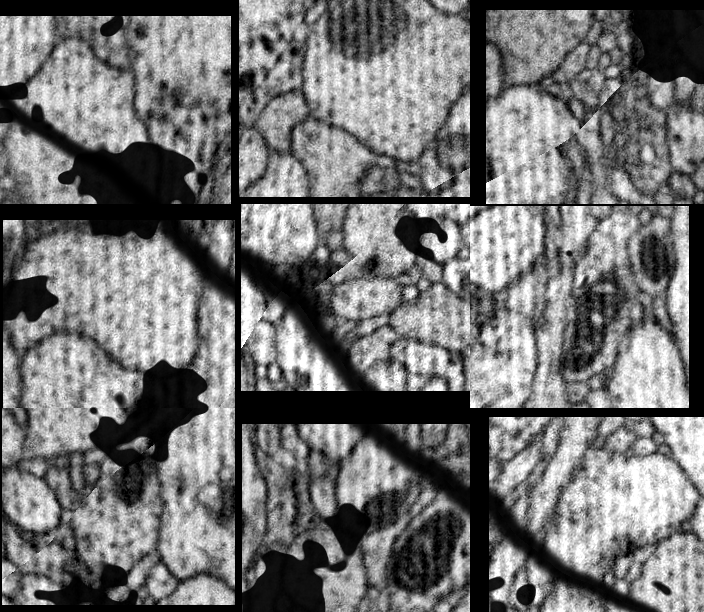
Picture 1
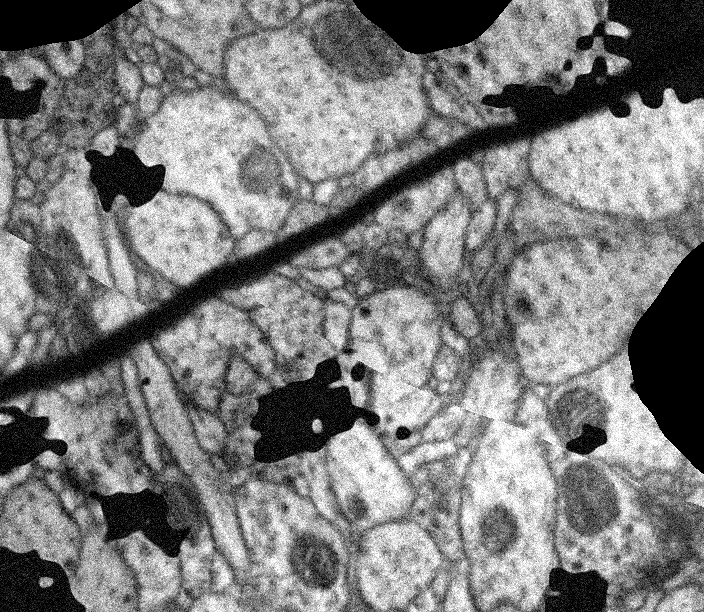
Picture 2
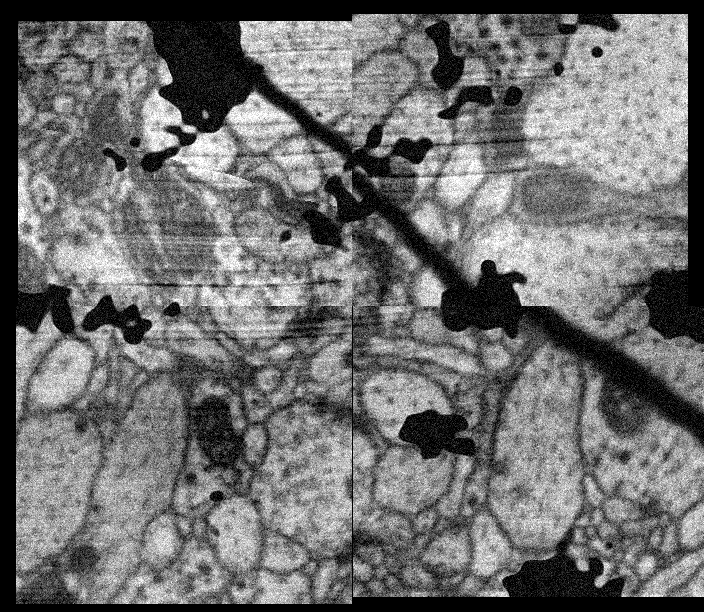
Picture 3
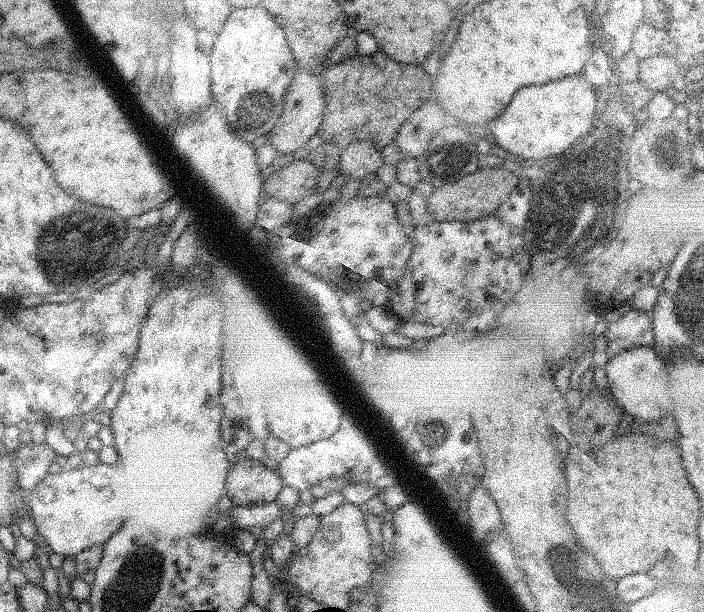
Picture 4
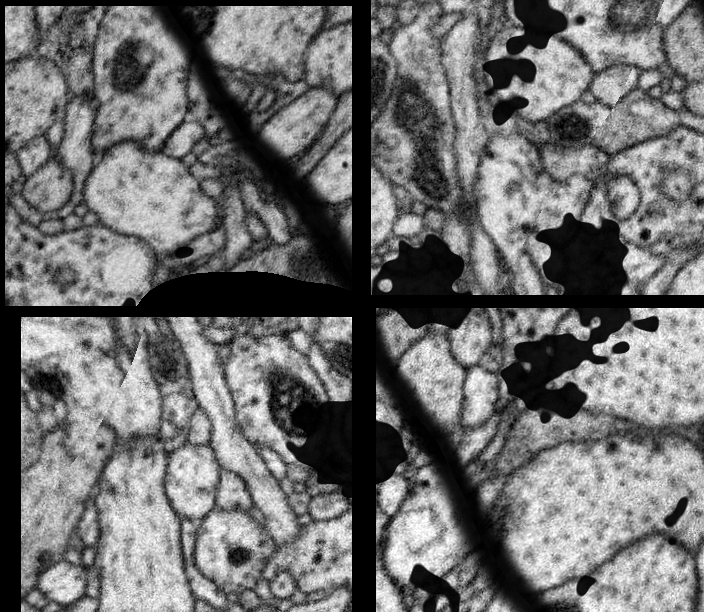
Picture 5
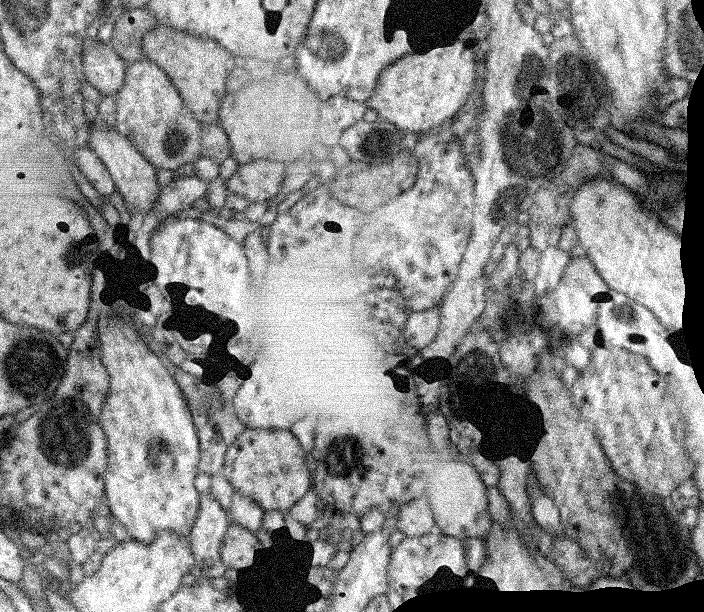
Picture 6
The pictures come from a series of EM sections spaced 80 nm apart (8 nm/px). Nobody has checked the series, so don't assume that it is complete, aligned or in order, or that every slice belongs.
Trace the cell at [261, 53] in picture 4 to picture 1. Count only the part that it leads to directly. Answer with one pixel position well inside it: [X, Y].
[273, 220]

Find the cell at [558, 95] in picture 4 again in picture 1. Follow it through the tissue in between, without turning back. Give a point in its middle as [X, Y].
[501, 242]

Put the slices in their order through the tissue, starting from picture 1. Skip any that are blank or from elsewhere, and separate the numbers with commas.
1, 5, 2, 6, 3, 4

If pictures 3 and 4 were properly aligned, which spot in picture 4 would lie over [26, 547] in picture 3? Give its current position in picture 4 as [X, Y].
[623, 551]

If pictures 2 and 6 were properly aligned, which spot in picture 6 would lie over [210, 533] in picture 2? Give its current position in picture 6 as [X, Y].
[444, 411]

